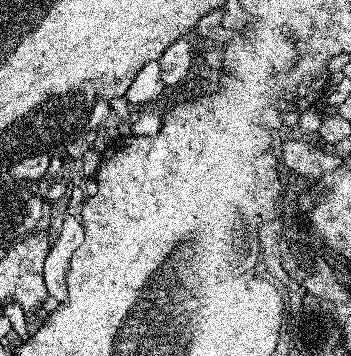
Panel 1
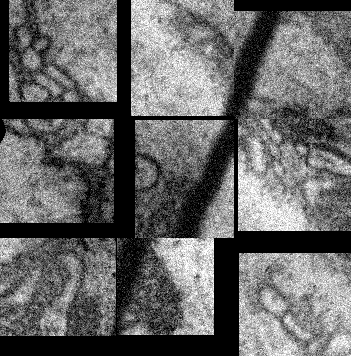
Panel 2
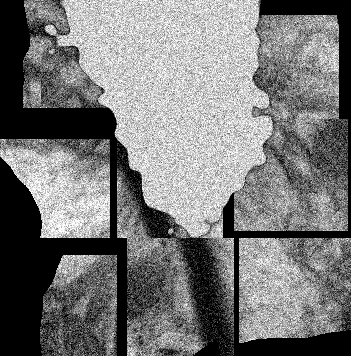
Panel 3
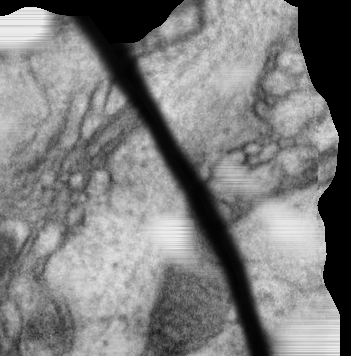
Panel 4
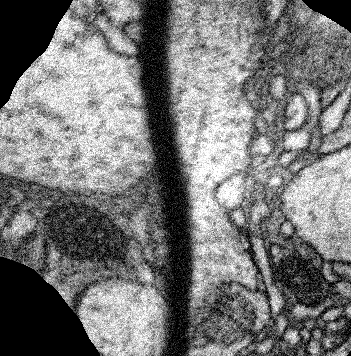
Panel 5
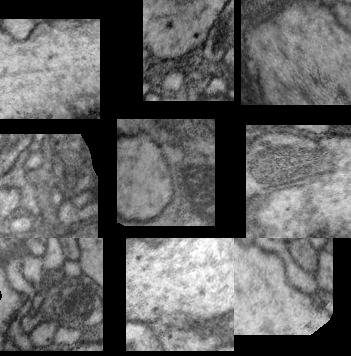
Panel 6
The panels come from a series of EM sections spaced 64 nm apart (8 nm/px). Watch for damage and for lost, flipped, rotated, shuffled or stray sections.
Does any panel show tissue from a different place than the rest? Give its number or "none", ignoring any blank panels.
none

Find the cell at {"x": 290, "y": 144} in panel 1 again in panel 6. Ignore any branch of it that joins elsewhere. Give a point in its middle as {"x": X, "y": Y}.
{"x": 141, "y": 339}

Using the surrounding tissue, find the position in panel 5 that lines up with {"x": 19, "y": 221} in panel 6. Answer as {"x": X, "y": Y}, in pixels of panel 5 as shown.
{"x": 280, "y": 92}

